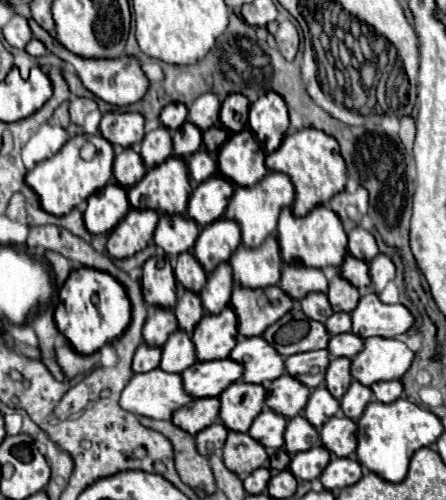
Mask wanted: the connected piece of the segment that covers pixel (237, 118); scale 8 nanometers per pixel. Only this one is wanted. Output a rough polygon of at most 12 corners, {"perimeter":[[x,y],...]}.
{"perimeter":[[230,94],[220,108],[220,126],[230,134],[248,124],[248,100]]}

